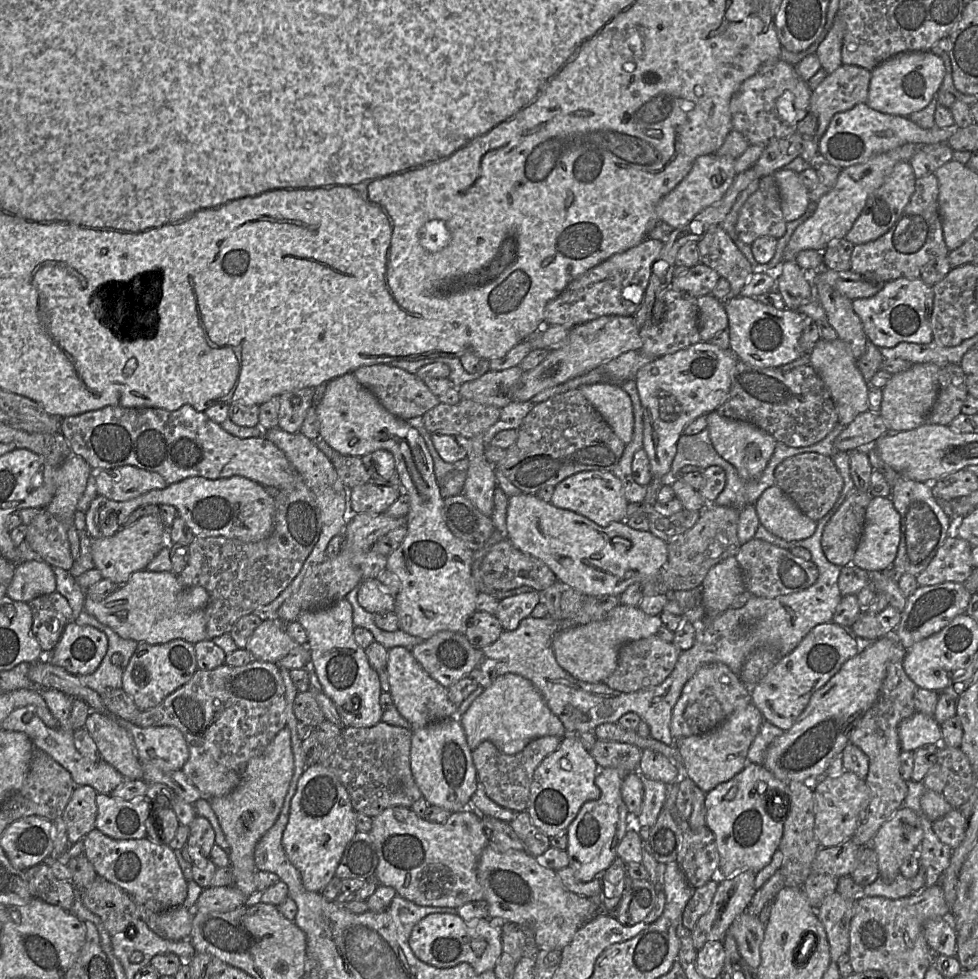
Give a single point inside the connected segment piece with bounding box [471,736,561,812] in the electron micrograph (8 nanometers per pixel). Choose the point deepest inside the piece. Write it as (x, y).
(507, 779)

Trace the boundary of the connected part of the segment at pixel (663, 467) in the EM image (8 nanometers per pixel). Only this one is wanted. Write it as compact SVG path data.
M700 341L675 353L651 360L642 366L635 382L643 408L643 449L650 462L653 479L667 474L677 451L677 442L685 427L701 415L707 415L726 400L731 389L732 371L738 362L737 355L730 349L721 349L709 341Z

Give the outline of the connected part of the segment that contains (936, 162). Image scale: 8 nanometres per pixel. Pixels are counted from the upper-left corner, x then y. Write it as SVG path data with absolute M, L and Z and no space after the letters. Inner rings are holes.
M947 143L923 144L909 160L916 179L935 171L953 159L953 150Z

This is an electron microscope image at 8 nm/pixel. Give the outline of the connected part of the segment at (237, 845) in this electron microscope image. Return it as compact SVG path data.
M286 725L263 753L247 764L239 785L230 794L208 800L229 844L228 857L232 868L232 885L248 898L258 892L255 884L255 875L259 871L254 861L255 847L262 836L275 824L293 774L294 754L291 732Z

